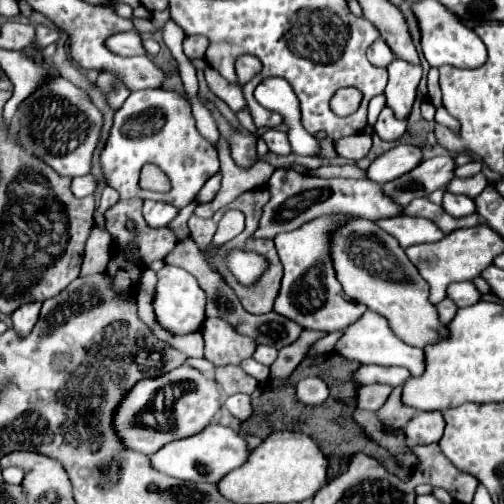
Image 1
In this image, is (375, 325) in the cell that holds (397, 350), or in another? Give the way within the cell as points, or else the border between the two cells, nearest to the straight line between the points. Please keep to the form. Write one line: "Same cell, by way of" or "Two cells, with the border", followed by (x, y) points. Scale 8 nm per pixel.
Same cell, by way of (383, 336)

